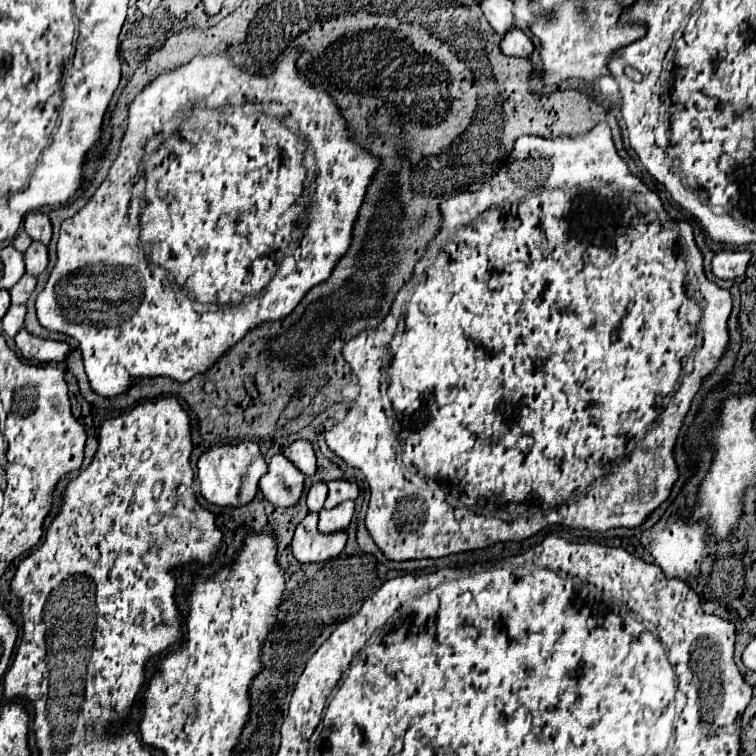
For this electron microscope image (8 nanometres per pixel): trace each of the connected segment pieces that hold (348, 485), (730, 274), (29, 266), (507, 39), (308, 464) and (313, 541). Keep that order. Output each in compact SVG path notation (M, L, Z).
M336 479L336 481L330 481L328 483L328 499L324 503L326 509L332 509L336 507L338 503L344 503L348 499L356 499L360 495L360 487L354 483L354 481L346 481L346 479Z
M750 249L720 251L712 259L712 273L718 279L734 279L746 271L748 261L750 261Z
M32 243L28 251L24 253L24 263L26 263L26 273L28 275L40 275L48 267L48 249L42 243Z
M516 27L502 37L502 53L504 53L504 55L530 59L532 51L534 51L532 39L530 39L524 31L520 31L520 29L516 29Z
M294 441L284 449L284 455L306 475L312 477L316 473L316 455L308 441Z
M308 513L308 517L296 527L292 539L292 553L300 563L322 563L332 557L338 557L346 547L346 533L324 535L316 529L318 515Z

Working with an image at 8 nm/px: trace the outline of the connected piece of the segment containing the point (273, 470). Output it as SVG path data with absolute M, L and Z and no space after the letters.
M274 455L272 461L268 463L268 473L260 479L260 491L264 493L264 497L274 507L292 507L302 497L302 491L304 491L304 475L284 455Z

